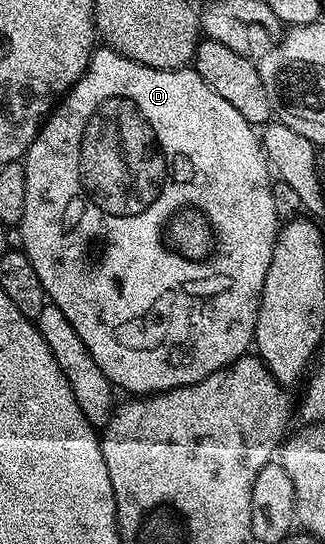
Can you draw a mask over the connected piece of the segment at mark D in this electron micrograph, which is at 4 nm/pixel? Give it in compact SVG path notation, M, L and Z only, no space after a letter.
M107 45L99 46L90 56L90 64L87 65L86 72L75 81L73 87L66 92L64 98L57 104L53 114L38 130L38 136L26 150L24 166L26 169L26 190L24 192L24 217L20 224L20 230L22 230L21 250L26 252L28 261L32 261L32 269L36 269L36 277L40 277L40 285L44 285L47 300L55 303L60 309L60 313L64 313L64 317L68 317L68 322L71 323L72 329L76 329L80 341L84 341L88 353L92 353L92 361L96 361L96 365L100 365L104 377L108 377L108 381L114 384L119 392L130 391L126 393L134 397L141 397L153 395L160 391L171 391L177 387L187 387L193 383L204 381L212 373L221 371L223 367L230 366L241 355L247 354L251 350L254 342L254 330L256 329L256 317L260 309L260 297L264 289L264 277L268 277L268 265L272 265L272 249L280 230L278 203L274 200L273 189L270 188L272 167L267 160L255 124L244 121L244 117L240 117L240 112L233 105L228 105L228 101L224 101L224 97L220 97L220 93L212 90L193 69L165 71L164 69L148 68L126 56L122 56L121 53L114 51Z

